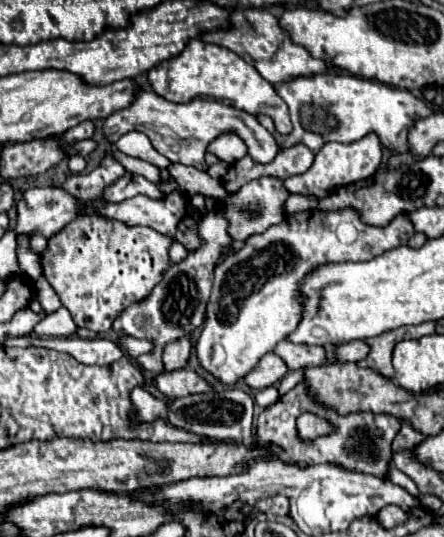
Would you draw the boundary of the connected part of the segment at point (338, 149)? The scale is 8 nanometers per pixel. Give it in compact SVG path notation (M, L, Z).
M371 132L367 136L363 136L361 140L355 140L351 144L341 144L341 142L327 142L315 156L311 168L303 174L295 174L289 176L285 180L285 188L291 194L313 194L317 198L325 198L329 192L333 192L339 186L347 186L351 182L359 182L365 178L371 178L377 168L381 166L381 142L379 138Z

